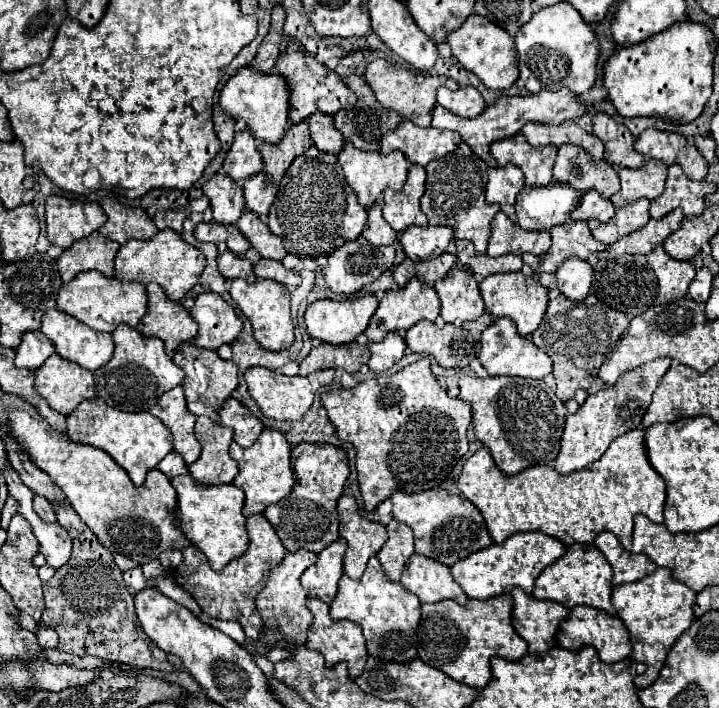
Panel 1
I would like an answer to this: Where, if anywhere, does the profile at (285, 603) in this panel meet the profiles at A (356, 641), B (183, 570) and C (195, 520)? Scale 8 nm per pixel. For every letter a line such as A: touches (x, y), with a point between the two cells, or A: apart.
A: touches (312, 619)
B: touches (262, 588)
C: apart

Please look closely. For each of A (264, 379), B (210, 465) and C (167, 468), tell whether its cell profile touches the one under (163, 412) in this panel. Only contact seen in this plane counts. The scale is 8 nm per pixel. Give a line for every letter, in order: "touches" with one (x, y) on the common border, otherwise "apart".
A: apart
B: touches (198, 442)
C: touches (182, 456)

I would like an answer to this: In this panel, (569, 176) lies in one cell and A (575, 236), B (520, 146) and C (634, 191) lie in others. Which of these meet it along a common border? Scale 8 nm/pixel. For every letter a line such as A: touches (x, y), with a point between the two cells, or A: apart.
A: apart
B: touches (554, 163)
C: touches (619, 184)

